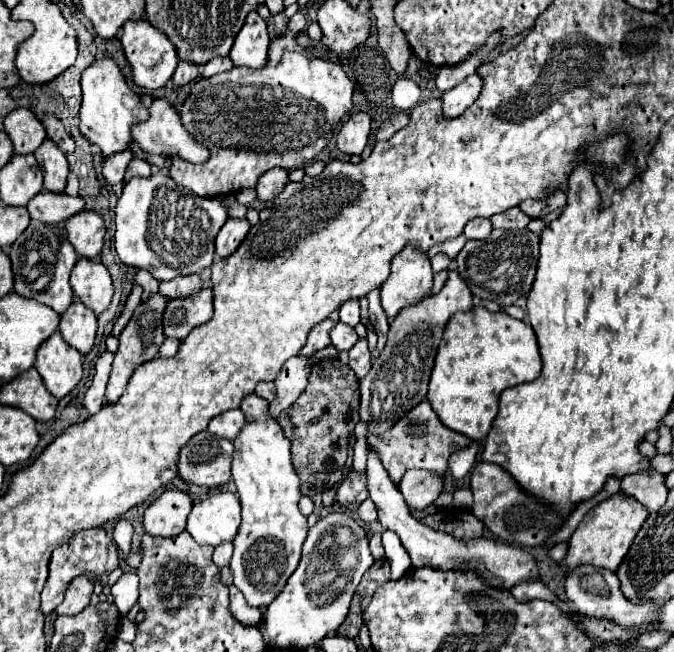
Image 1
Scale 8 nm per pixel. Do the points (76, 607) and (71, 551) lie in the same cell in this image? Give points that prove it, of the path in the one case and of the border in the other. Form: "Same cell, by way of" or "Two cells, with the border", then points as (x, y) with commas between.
Two cells, with the border (53, 614), (54, 610), (64, 601), (69, 583), (79, 575), (88, 575)

